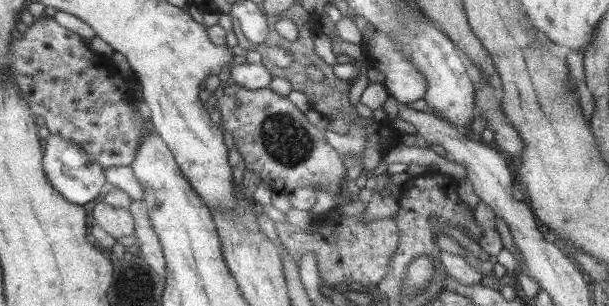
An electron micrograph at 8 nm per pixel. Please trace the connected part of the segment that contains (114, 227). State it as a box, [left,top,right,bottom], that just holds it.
[91,201,134,239]

